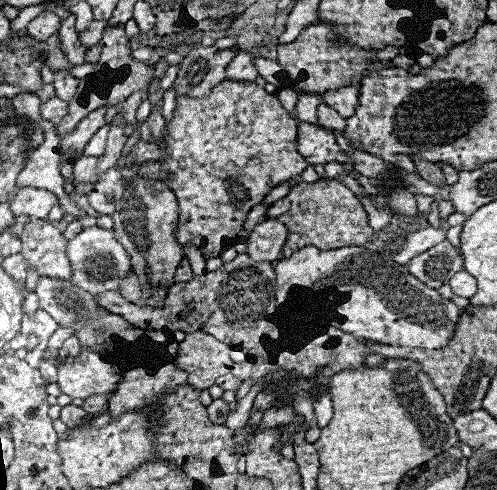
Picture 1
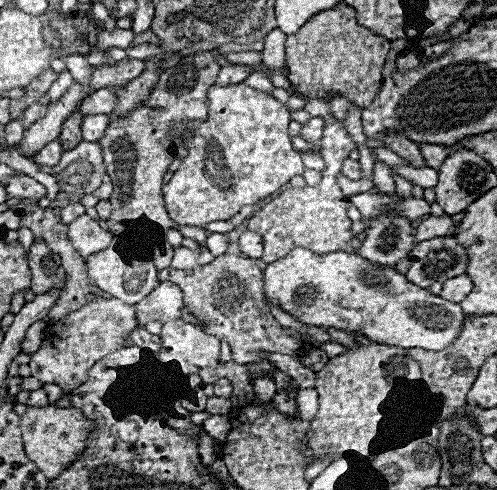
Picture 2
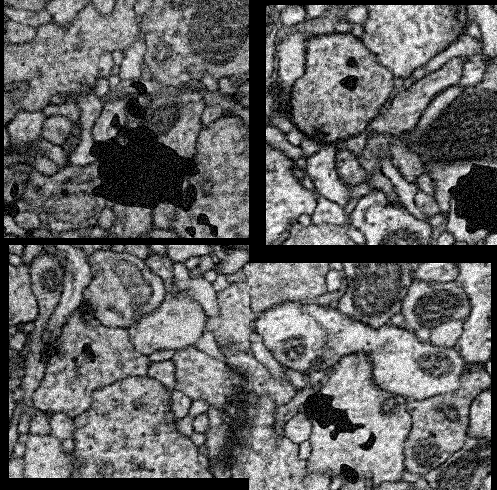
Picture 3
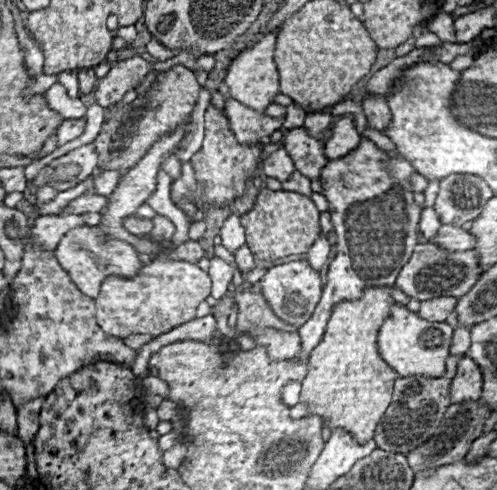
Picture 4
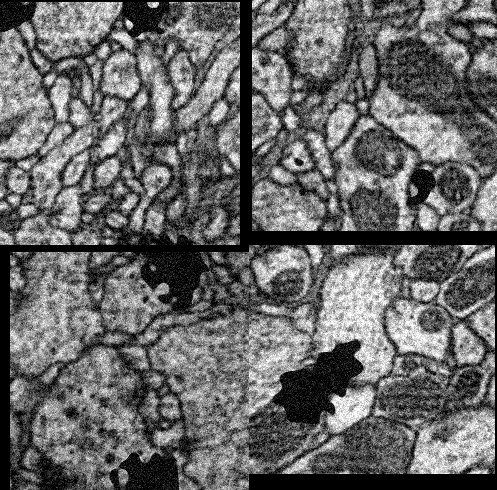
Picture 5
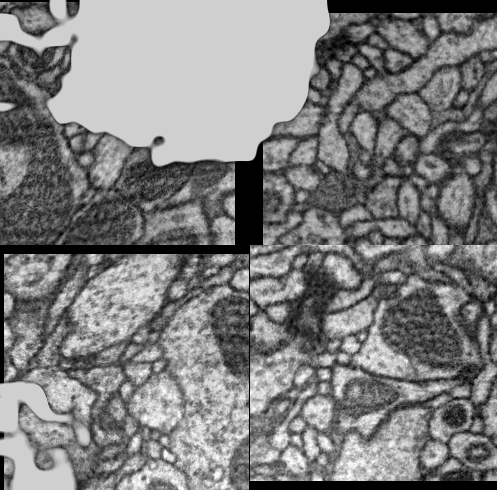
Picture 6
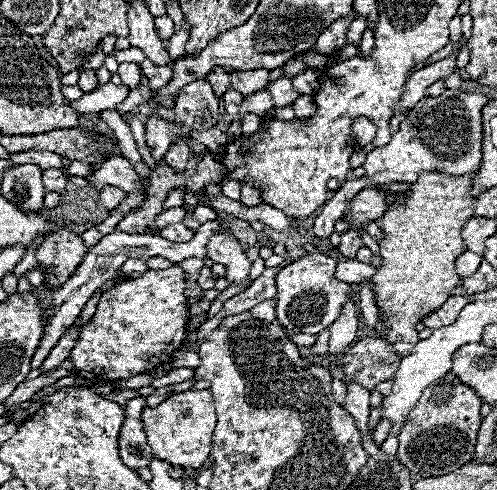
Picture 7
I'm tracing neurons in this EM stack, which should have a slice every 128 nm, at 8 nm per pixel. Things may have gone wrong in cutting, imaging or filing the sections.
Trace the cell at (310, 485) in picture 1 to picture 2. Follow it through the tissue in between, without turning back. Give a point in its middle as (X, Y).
(285, 402)

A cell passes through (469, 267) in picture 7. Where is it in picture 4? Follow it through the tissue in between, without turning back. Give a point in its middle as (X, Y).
(430, 224)

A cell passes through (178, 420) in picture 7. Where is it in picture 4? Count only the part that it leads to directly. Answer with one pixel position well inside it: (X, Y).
(168, 409)

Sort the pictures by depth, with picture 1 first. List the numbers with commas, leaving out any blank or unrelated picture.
1, 2, 3, 4, 5, 6, 7

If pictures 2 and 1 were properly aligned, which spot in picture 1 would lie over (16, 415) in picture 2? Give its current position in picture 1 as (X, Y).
(45, 431)

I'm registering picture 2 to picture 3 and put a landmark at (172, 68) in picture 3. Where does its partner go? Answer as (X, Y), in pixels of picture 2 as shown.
(182, 37)

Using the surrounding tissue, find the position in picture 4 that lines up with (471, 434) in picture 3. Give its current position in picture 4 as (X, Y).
(444, 415)

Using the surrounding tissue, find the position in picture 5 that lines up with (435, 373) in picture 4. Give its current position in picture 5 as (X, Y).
(430, 351)

